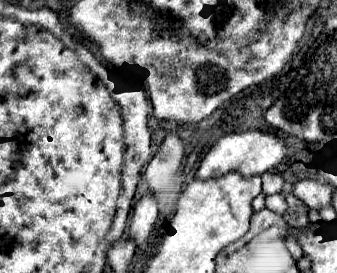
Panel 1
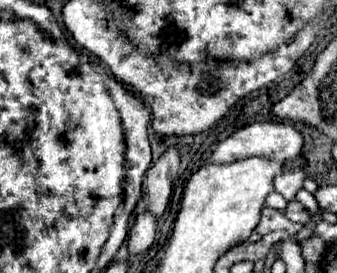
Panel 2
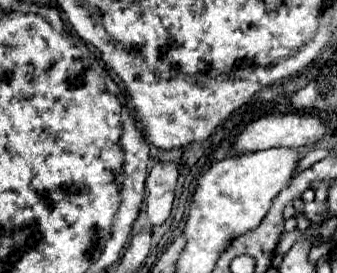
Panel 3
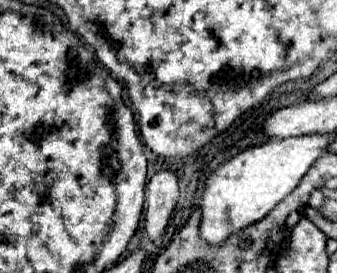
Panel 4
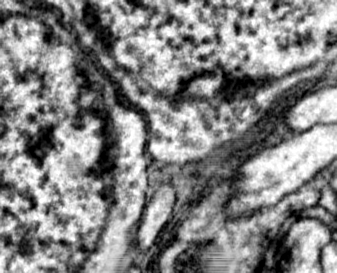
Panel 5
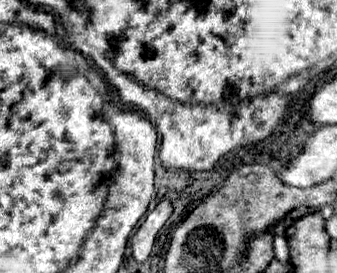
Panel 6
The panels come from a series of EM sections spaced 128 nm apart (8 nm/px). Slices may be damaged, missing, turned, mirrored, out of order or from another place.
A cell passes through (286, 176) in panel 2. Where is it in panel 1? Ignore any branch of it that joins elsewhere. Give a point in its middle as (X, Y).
(272, 184)

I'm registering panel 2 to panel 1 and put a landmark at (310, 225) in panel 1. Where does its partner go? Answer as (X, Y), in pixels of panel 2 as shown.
(313, 226)

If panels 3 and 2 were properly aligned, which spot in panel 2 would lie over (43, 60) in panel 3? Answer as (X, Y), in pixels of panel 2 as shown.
(44, 60)

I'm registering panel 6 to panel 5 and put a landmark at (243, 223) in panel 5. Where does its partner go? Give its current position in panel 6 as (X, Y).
(244, 221)

